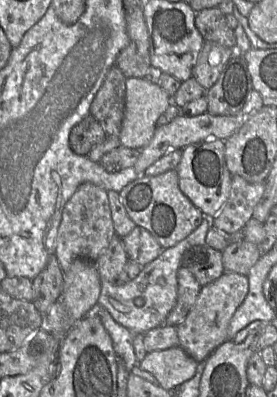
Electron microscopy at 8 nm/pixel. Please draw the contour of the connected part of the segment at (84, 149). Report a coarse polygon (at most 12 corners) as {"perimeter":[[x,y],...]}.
{"perimeter":[[90,114],[70,131],[71,150],[87,156],[107,138]]}

